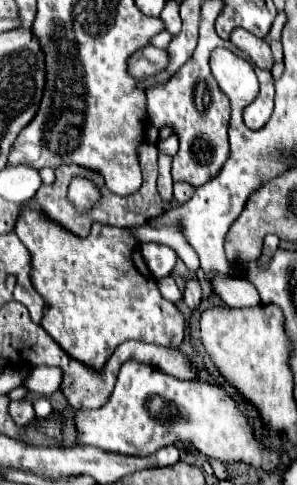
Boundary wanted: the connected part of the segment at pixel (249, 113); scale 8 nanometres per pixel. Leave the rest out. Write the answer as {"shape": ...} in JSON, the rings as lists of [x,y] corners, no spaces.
{"shape":[[[254,66],[258,82],[260,82],[260,94],[252,104],[246,106],[246,126],[264,126],[272,114],[274,106],[274,78],[268,70],[262,70]]]}

